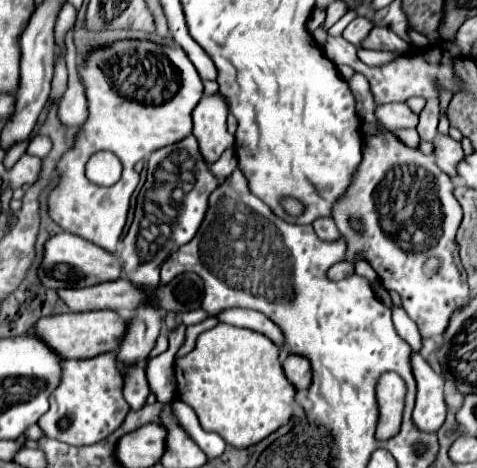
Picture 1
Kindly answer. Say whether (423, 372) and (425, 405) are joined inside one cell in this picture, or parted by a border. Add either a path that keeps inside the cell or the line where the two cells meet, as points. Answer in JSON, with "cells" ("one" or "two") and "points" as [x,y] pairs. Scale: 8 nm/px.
{"cells":"one","points":[[429,382],[423,397]]}

